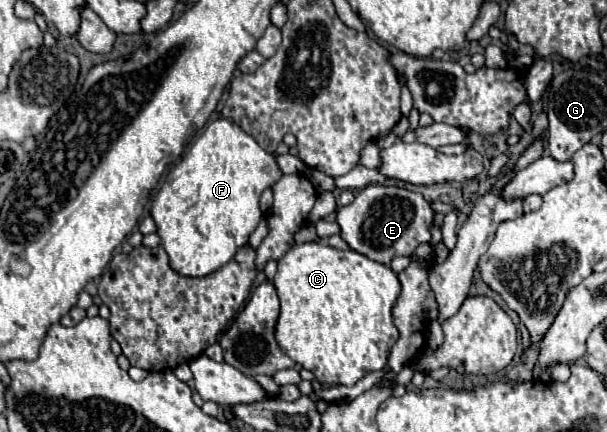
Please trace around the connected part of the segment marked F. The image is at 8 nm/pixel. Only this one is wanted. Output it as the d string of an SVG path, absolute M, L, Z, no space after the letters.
M221 117L211 121L201 137L197 137L191 149L181 157L181 161L169 171L151 205L151 217L157 223L157 233L161 237L163 249L169 255L171 267L185 277L203 277L225 265L235 251L249 241L249 235L263 217L259 209L259 197L265 189L273 187L281 175L283 173L277 165L277 157L267 153L233 119Z

